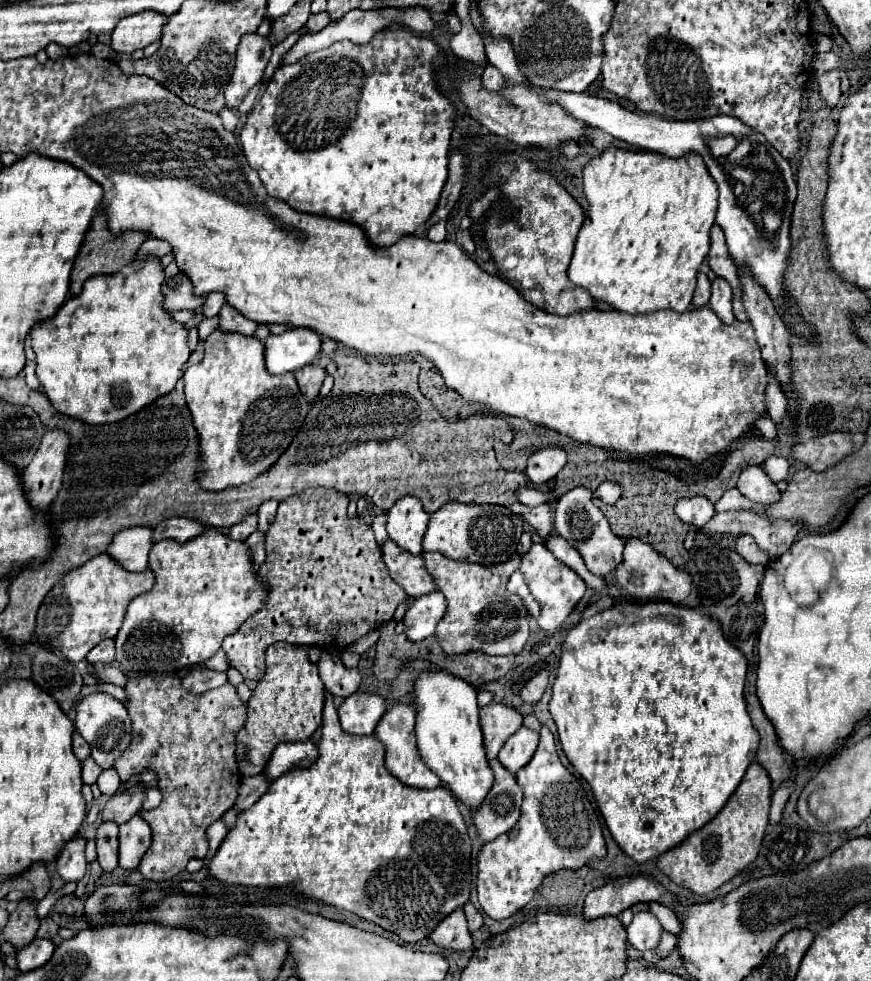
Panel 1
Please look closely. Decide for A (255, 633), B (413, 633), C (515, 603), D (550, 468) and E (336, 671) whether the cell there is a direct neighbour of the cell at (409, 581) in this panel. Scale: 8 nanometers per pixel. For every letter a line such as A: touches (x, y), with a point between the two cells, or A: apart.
A: touches (390, 573)
B: touches (425, 594)
C: touches (427, 572)
D: apart
E: apart

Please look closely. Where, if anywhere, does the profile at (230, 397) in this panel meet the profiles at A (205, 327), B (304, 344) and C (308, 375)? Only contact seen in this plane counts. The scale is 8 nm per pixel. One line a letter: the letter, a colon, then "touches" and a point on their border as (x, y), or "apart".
A: touches (210, 334)
B: touches (266, 367)
C: touches (299, 388)

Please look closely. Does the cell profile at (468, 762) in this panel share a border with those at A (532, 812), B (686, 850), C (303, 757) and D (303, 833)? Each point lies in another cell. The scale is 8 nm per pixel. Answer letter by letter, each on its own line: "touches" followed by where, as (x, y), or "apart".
A: apart
B: apart
C: apart
D: touches (449, 789)

